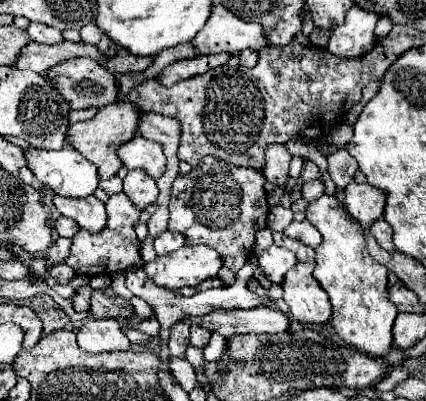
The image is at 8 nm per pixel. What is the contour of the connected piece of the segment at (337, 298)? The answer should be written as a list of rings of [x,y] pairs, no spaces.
[[[324,194],[312,200],[306,208],[306,220],[322,234],[322,242],[316,246],[314,278],[330,296],[334,308],[330,318],[332,328],[356,350],[386,356],[392,350],[392,322],[398,314],[398,308],[388,300],[388,270],[368,254],[362,226],[350,218],[338,196]]]

